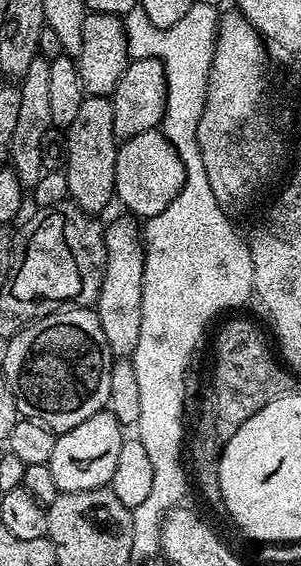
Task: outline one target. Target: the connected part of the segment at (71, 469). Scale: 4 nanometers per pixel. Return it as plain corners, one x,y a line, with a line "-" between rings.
106,408
95,412
83,424
75,424
75,428
60,431
54,440
51,460
47,471
61,492
87,492
108,487
111,476
115,476
115,463
119,461
119,448
125,443
126,435
123,425

